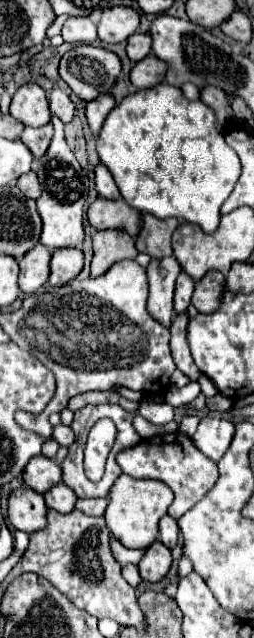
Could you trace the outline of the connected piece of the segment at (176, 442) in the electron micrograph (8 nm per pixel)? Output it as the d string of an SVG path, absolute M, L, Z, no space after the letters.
M181 432L153 436L149 440L139 442L133 448L121 450L117 454L117 464L123 470L123 474L129 474L133 478L153 478L165 482L175 492L175 500L169 510L169 516L175 520L181 518L187 510L191 510L213 488L213 482L219 476L217 464L213 464L207 456L203 456L193 446L193 442Z

